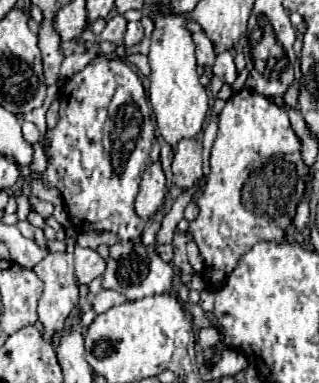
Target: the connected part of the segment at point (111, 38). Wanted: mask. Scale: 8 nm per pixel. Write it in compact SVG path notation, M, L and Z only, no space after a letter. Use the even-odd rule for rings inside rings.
M114 16L114 18L110 18L108 20L108 24L106 24L106 28L96 36L96 40L98 42L114 42L116 46L120 46L122 44L122 40L124 40L124 34L126 34L126 20L124 20L124 16Z

